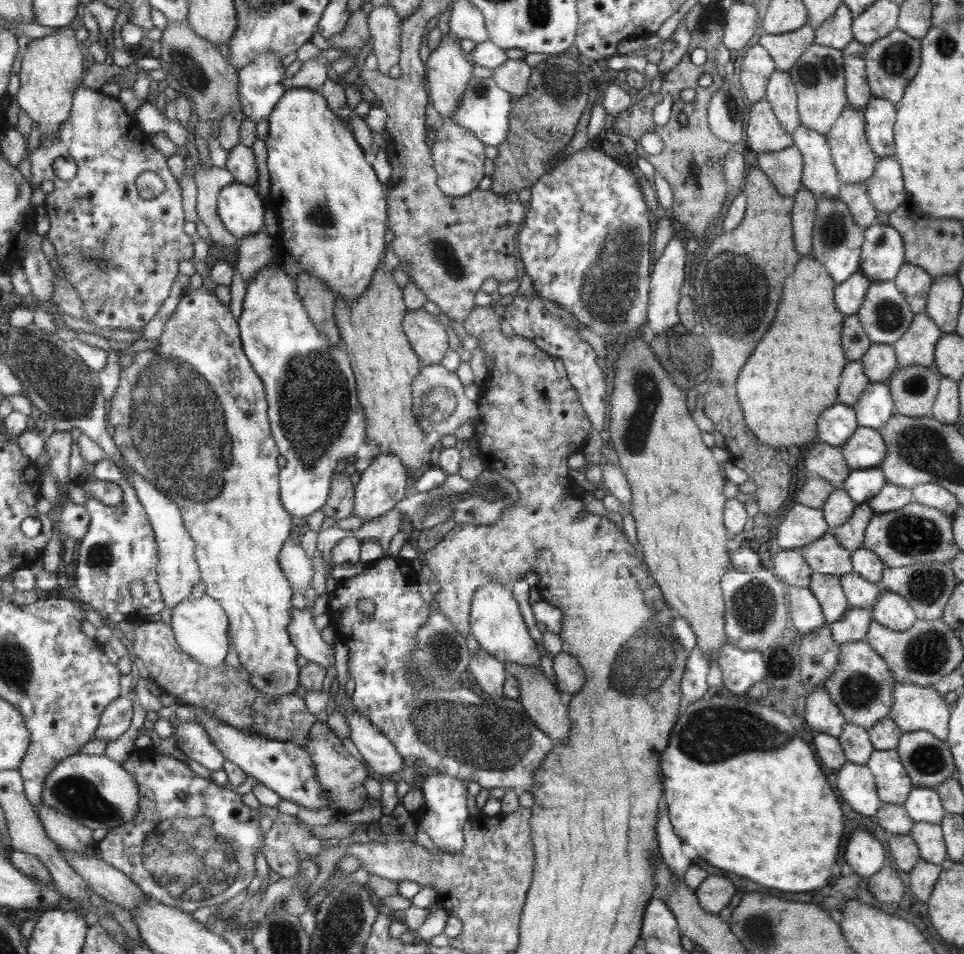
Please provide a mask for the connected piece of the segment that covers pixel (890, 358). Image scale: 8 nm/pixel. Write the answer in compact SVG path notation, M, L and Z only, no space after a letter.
M873 343L868 352L861 358L863 371L870 382L888 381L896 370L896 356L893 345Z

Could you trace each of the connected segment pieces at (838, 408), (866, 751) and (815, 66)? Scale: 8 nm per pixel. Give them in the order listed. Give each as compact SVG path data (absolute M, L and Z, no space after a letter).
M839 402L822 414L822 422L818 422L818 436L821 443L842 448L857 433L858 427L853 407Z
M846 723L838 740L847 760L860 766L868 764L876 749L869 738L869 731L855 724Z
M814 43L789 73L796 88L801 126L809 127L822 135L830 133L842 112L849 106L845 92L845 64L842 64L842 52L834 47Z

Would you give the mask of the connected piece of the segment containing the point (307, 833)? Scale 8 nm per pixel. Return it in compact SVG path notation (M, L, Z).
M279 813L274 817L272 827L263 839L262 851L267 864L281 877L289 877L298 872L299 862L302 860L296 857L296 852L306 852L308 857L315 857L323 850L322 840L310 831L309 826L301 821L298 815Z

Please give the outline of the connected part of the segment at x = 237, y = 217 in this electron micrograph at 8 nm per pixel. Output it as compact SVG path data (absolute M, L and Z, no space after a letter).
M234 180L219 192L217 209L224 228L238 240L256 236L264 224L264 204L252 185Z

